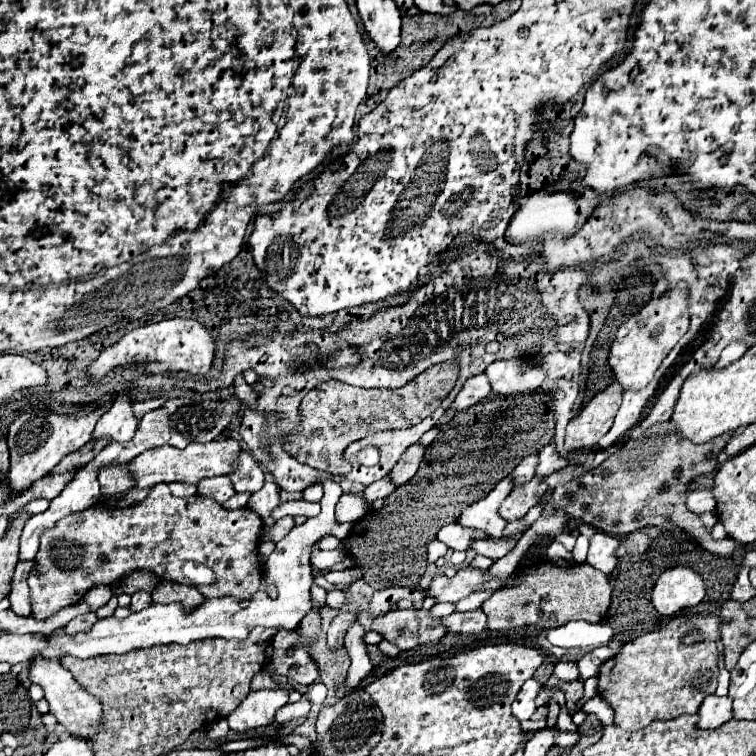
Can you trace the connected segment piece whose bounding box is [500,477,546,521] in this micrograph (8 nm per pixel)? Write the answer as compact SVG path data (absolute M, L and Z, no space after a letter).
M534 477L532 481L512 489L512 493L500 505L500 515L506 521L520 519L520 517L524 517L528 513L530 507L534 507L542 499L544 493L546 493L546 485L542 483L540 477Z

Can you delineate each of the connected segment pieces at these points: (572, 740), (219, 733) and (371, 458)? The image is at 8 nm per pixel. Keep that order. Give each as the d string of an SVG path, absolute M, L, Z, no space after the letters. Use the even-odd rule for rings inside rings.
M556 729L555 744L560 747L574 747L578 743L580 735L576 735L574 731L560 731Z
M218 719L210 726L206 735L212 739L222 738L227 735L227 721L226 719Z
M374 445L364 447L364 449L356 455L356 459L358 459L358 463L372 467L372 465L376 465L376 463L380 461L380 447L374 447Z

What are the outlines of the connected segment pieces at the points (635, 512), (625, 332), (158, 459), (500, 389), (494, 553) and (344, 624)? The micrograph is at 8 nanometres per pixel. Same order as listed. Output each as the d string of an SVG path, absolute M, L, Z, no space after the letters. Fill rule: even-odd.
M666 421L662 425L654 425L648 431L642 431L640 437L628 439L596 469L572 479L570 483L558 485L546 501L542 515L554 515L562 511L574 519L580 519L582 523L592 525L598 531L602 529L604 533L618 537L626 537L648 525L660 529L680 527L694 535L706 551L718 557L730 557L736 549L736 541L730 537L714 541L700 517L686 509L688 481L716 469L716 455L724 449L728 439L730 435L720 435L718 439L702 445L680 443L678 435L674 435L672 423Z
M680 283L672 291L664 293L662 297L652 299L646 307L642 307L642 311L638 311L618 329L610 347L608 365L612 367L614 381L620 383L626 391L644 389L652 381L664 357L674 349L674 345L688 331L690 317L688 317L686 297L688 297L688 289L684 283Z
M214 439L210 443L190 443L186 449L162 445L162 447L154 447L136 455L128 463L128 471L134 477L138 489L154 487L156 483L170 483L170 481L198 483L204 477L230 473L232 471L230 463L238 457L238 453L240 453L240 445L236 439Z
M528 355L510 361L494 361L484 373L496 395L536 391L544 381L544 371L536 361L530 361Z
M476 539L470 548L474 549L476 553L484 555L484 557L490 557L490 559L500 559L504 557L506 553L512 551L512 547L506 543L494 543L494 541L486 541L486 539Z
M340 613L338 617L332 619L332 623L330 623L330 627L328 627L328 647L330 647L332 651L336 651L336 649L342 645L344 633L346 633L348 625L350 625L354 619L356 619L356 613Z

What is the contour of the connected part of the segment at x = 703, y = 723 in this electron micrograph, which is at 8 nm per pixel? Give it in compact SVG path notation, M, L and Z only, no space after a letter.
M708 695L702 701L696 715L698 715L698 727L700 729L714 729L714 727L720 727L722 723L732 719L732 703L728 697Z

